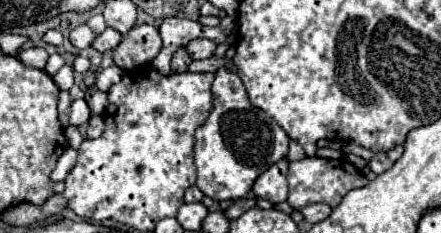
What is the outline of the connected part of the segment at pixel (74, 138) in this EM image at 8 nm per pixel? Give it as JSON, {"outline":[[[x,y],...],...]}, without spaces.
{"outline":[[[68,125],[66,127],[66,139],[69,145],[72,145],[74,149],[78,150],[80,147],[80,143],[84,141],[84,137],[82,137],[82,131],[80,131],[80,127],[74,127],[74,125]]]}

